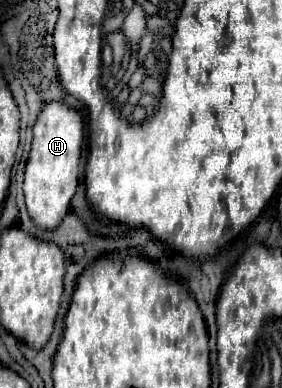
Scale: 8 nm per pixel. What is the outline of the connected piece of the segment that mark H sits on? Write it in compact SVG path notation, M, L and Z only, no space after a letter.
M48 103L32 129L32 149L26 161L24 177L24 197L32 223L42 229L56 229L64 215L70 211L70 199L78 187L78 167L80 167L80 145L82 145L82 115L70 109L66 103Z

